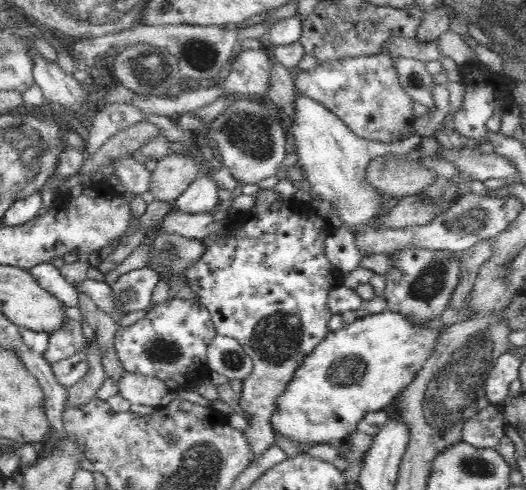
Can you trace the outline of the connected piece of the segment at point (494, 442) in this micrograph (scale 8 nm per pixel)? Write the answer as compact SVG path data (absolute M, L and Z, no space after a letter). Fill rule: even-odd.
M491 403L476 415L469 417L462 426L465 442L479 448L497 449L500 438L505 435L506 423L500 415L498 405Z

